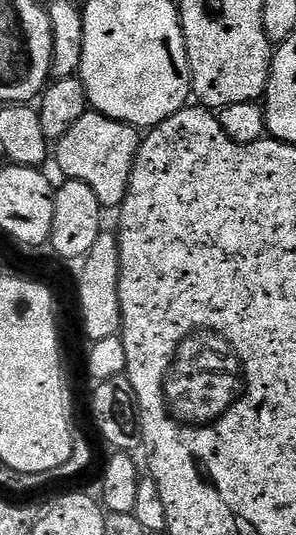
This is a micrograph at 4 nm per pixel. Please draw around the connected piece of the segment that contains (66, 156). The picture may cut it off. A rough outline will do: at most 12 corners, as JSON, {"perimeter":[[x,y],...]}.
{"perimeter":[[88,112],[57,144],[68,179],[122,207],[141,134]]}

